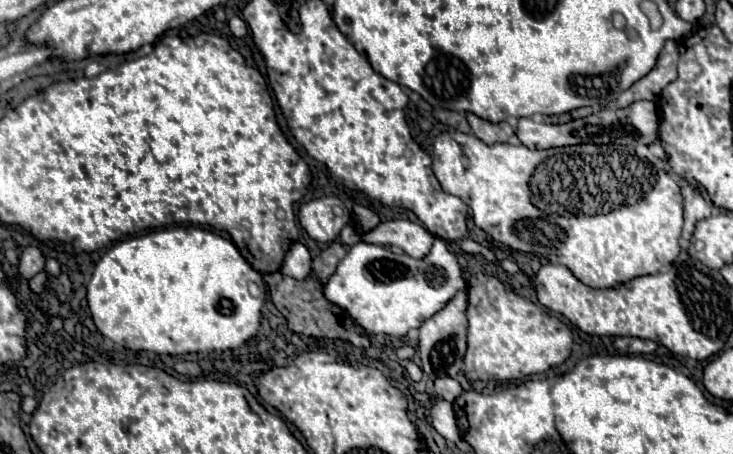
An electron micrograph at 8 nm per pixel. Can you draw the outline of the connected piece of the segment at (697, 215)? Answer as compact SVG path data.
M690 185L682 187L682 195L684 195L684 231L682 231L682 237L690 241L696 223L704 217L710 217L712 207L702 197L702 193Z

